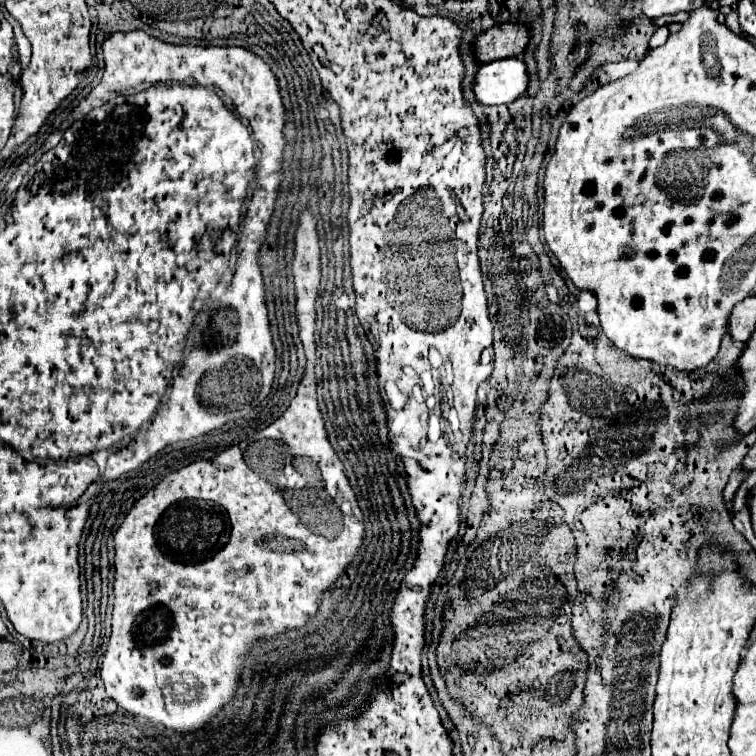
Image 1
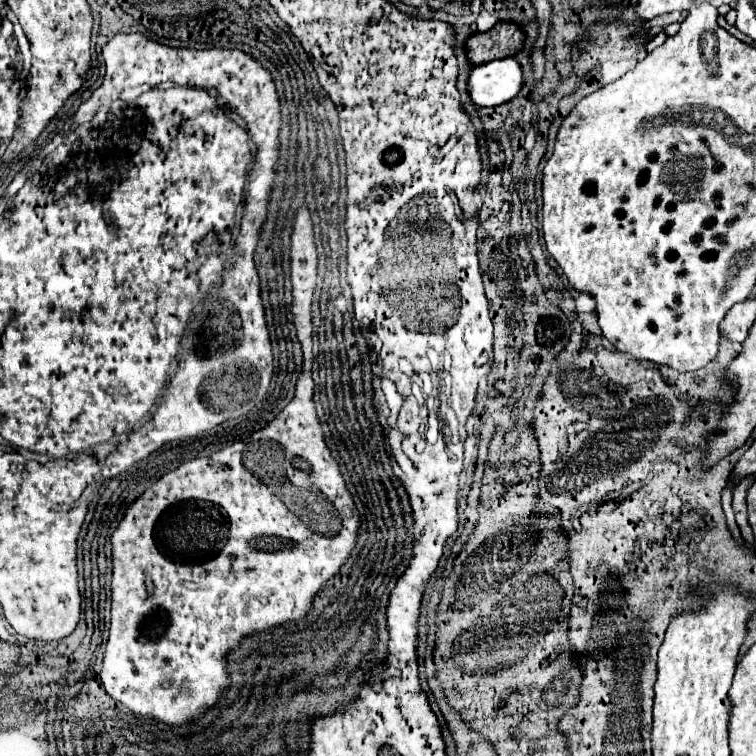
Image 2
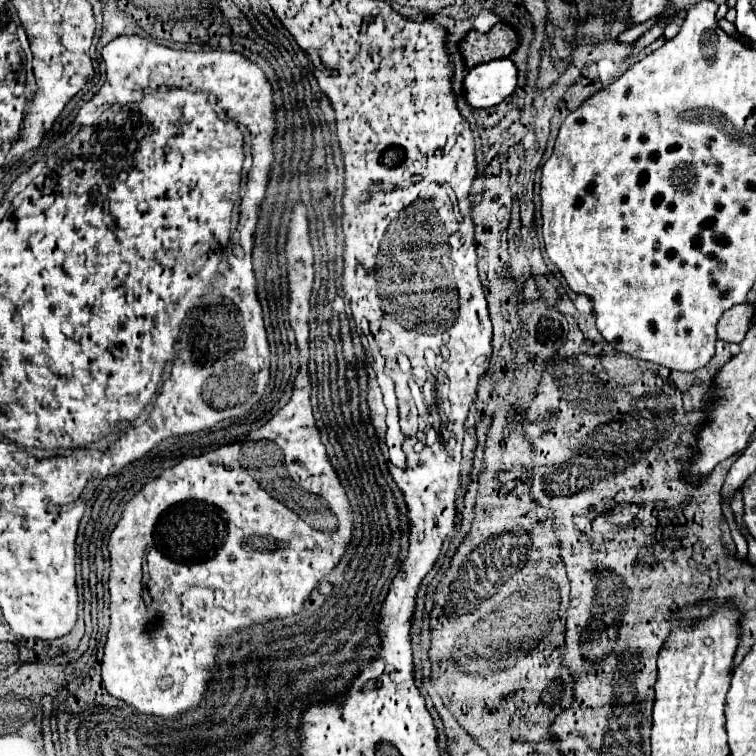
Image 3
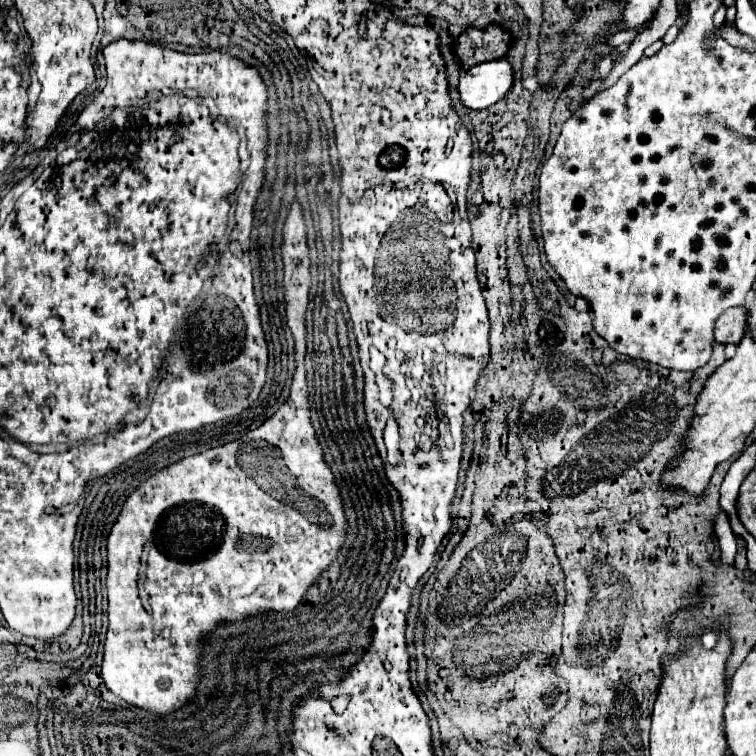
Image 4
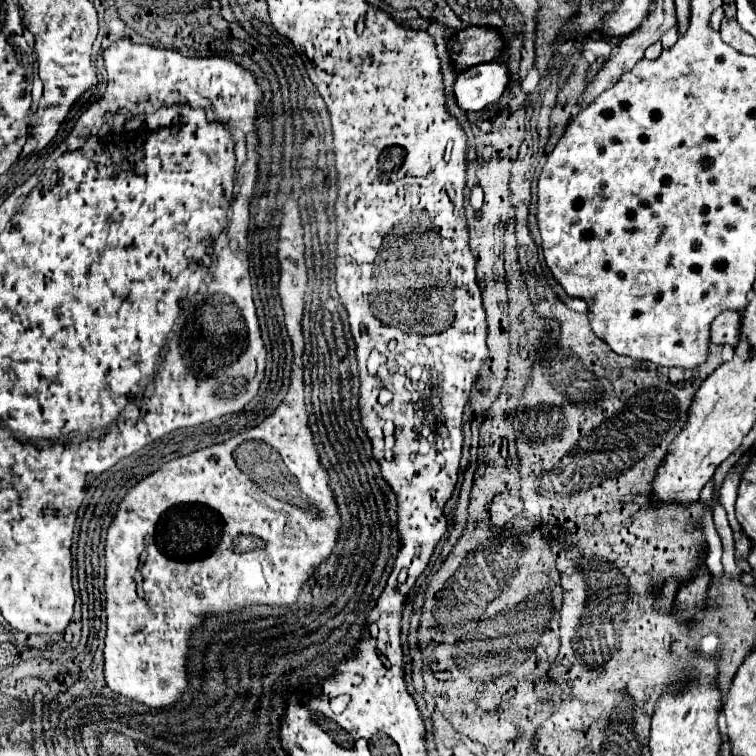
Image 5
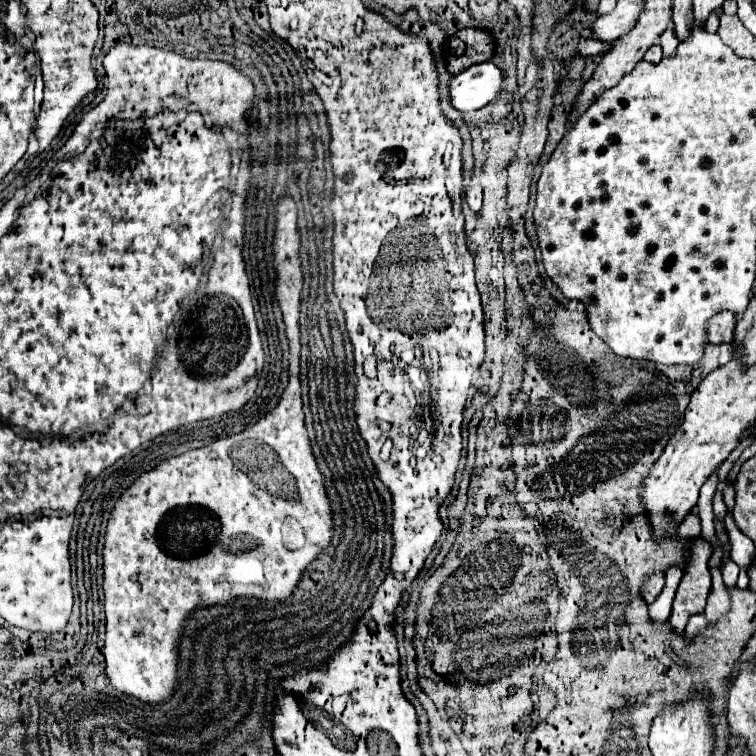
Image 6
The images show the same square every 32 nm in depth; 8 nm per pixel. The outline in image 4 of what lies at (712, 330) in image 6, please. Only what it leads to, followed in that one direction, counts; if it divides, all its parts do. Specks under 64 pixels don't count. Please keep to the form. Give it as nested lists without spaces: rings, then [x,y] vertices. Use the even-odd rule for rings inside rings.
[[[730,308],[726,310],[714,326],[714,338],[716,342],[724,344],[740,344],[744,338],[744,328],[748,324],[748,310],[746,308]]]

